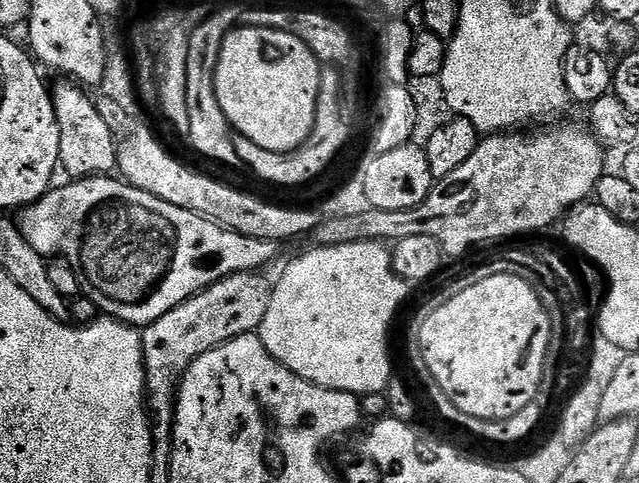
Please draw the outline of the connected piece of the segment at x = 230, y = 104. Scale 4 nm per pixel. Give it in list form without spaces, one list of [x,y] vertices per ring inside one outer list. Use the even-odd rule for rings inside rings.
[[[241,25],[228,33],[224,41],[224,49],[220,49],[220,61],[216,65],[216,101],[220,101],[220,109],[224,117],[228,117],[231,128],[238,135],[248,137],[248,141],[256,141],[260,149],[268,149],[272,153],[288,153],[296,150],[308,137],[314,128],[314,120],[318,118],[318,94],[320,93],[320,81],[322,80],[323,64],[312,49],[293,30],[281,31],[278,27],[243,27]]]

